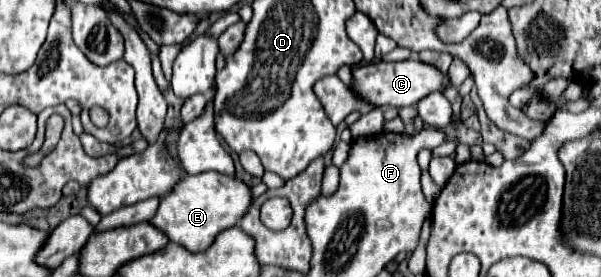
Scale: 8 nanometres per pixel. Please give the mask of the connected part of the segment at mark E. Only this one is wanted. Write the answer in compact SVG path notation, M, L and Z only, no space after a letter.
M217 171L201 175L185 175L173 193L159 203L157 215L151 219L171 241L183 245L189 251L205 251L217 237L217 233L235 227L253 203L251 187L237 177L229 177Z

